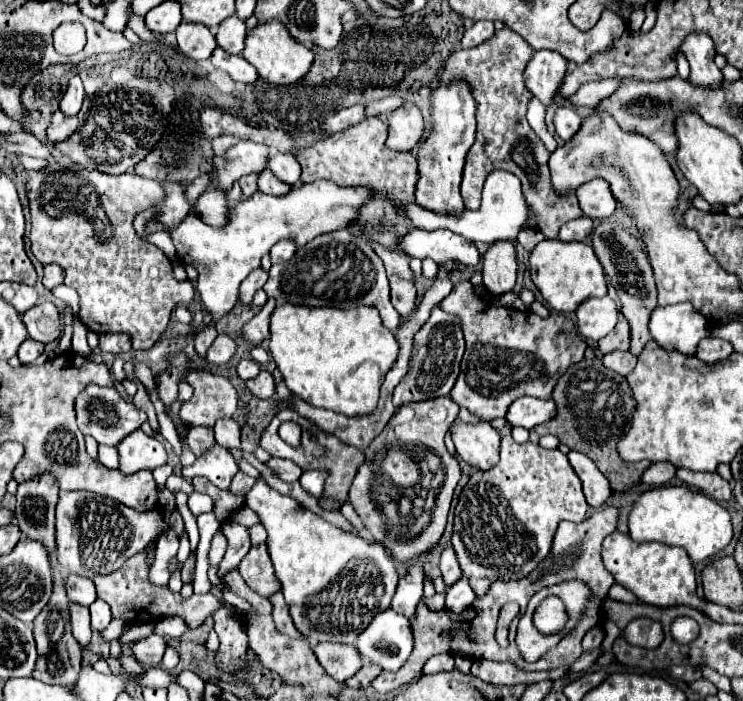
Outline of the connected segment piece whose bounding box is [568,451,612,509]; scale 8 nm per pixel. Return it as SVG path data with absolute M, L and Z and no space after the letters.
M570 451L568 459L570 459L570 465L574 467L576 475L582 481L582 491L586 495L588 505L594 507L594 509L602 507L608 501L608 497L612 495L610 481L606 481L606 477L602 475L602 471L586 455L582 455L578 451Z

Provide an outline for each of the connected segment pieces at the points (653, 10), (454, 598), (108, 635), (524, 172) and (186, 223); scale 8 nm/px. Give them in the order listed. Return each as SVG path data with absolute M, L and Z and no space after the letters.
M652 1L645 5L646 18L641 27L642 32L646 33L652 29L657 19L657 6Z
M460 577L460 581L456 581L450 589L448 589L448 595L446 595L446 609L454 611L454 613L460 613L464 611L466 607L472 605L474 601L474 591L468 583L468 577Z
M113 619L110 625L101 632L101 635L104 640L112 641L118 639L128 630L129 626L127 623L123 622L120 619Z
M510 29L496 31L496 35L484 45L466 51L454 51L442 67L440 83L450 83L454 79L466 81L478 103L476 141L468 151L466 165L464 165L464 179L462 179L462 199L466 209L478 209L482 185L490 171L494 169L512 171L522 181L524 197L538 217L536 219L538 229L544 233L546 239L556 239L556 231L560 229L562 223L570 219L578 219L584 213L578 205L576 195L556 197L548 173L550 153L528 125L526 111L532 93L524 85L524 69L526 69L526 61L530 61L530 53L532 49L528 47L526 41L522 41L520 35L512 33Z
M200 175L186 187L184 195L192 205L192 211L180 225L176 225L174 229L166 229L166 225L162 225L160 221L148 221L146 233L168 231L174 241L176 255L198 271L198 291L206 309L212 313L212 323L220 321L226 313L232 311L232 307L238 301L238 287L242 279L248 277L250 271L260 267L260 259L266 253L270 253L272 245L276 245L282 239L288 239L302 247L322 233L344 229L348 221L356 217L358 207L366 203L372 195L364 187L338 187L332 181L314 181L300 187L292 187L282 197L272 197L262 191L256 191L246 201L240 201L236 207L228 209L226 225L212 227L206 225L202 217L194 211L194 205L198 197L208 189L208 183L210 177Z

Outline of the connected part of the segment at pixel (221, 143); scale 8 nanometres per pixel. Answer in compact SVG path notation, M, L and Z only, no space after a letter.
M224 135L224 137L218 137L218 139L212 139L212 145L214 145L214 153L218 157L222 157L222 153L226 153L226 149L230 149L232 145L236 145L238 139L232 137L232 135Z

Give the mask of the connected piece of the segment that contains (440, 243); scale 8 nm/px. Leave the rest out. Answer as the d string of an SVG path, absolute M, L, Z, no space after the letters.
M414 229L410 231L398 245L398 249L402 249L406 255L410 257L418 257L418 259L434 259L438 265L442 261L446 263L458 263L458 265L478 265L480 261L480 251L472 241L466 241L464 237L458 237L458 233L450 233L448 229L436 229L434 233L422 233L422 229Z

